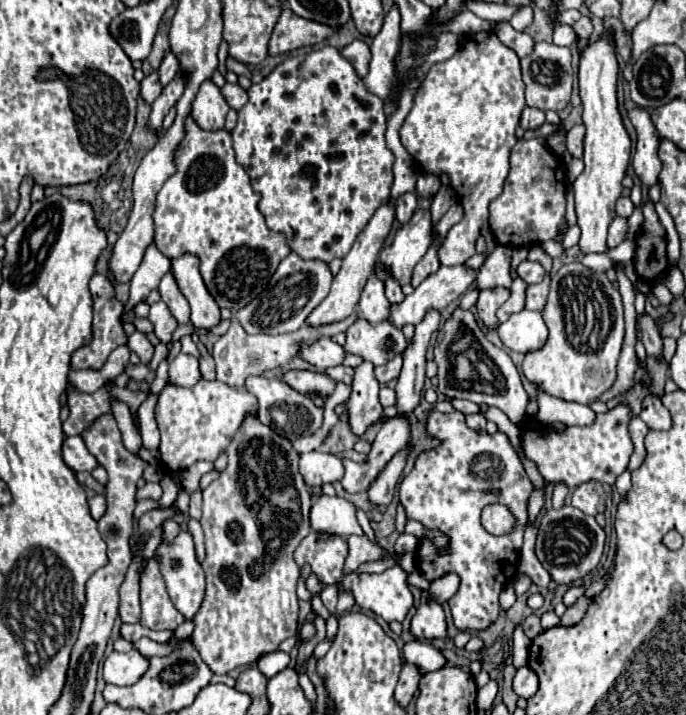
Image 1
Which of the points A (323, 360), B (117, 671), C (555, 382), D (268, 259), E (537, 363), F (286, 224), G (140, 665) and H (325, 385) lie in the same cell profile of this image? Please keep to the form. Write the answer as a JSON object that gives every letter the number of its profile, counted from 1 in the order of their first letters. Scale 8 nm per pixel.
{"A":1,"B":2,"C":3,"D":4,"E":3,"F":5,"G":2,"H":6}

